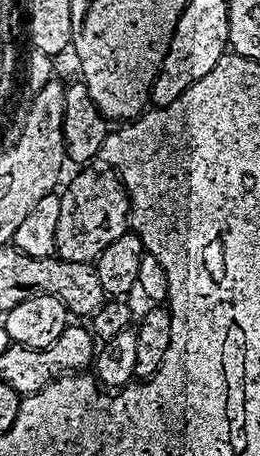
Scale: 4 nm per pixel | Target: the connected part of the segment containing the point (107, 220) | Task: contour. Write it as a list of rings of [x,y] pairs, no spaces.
[[[83,169],[80,175],[75,175],[71,179],[71,184],[68,185],[64,191],[61,191],[59,200],[61,201],[61,217],[57,217],[57,241],[55,242],[55,249],[58,258],[68,259],[69,261],[81,261],[82,263],[91,263],[98,259],[99,254],[105,249],[105,245],[109,245],[113,241],[117,241],[117,237],[128,234],[129,231],[129,216],[131,214],[131,201],[127,197],[127,189],[123,185],[122,179],[118,174],[111,169],[102,169],[103,171],[87,171],[91,169]]]

